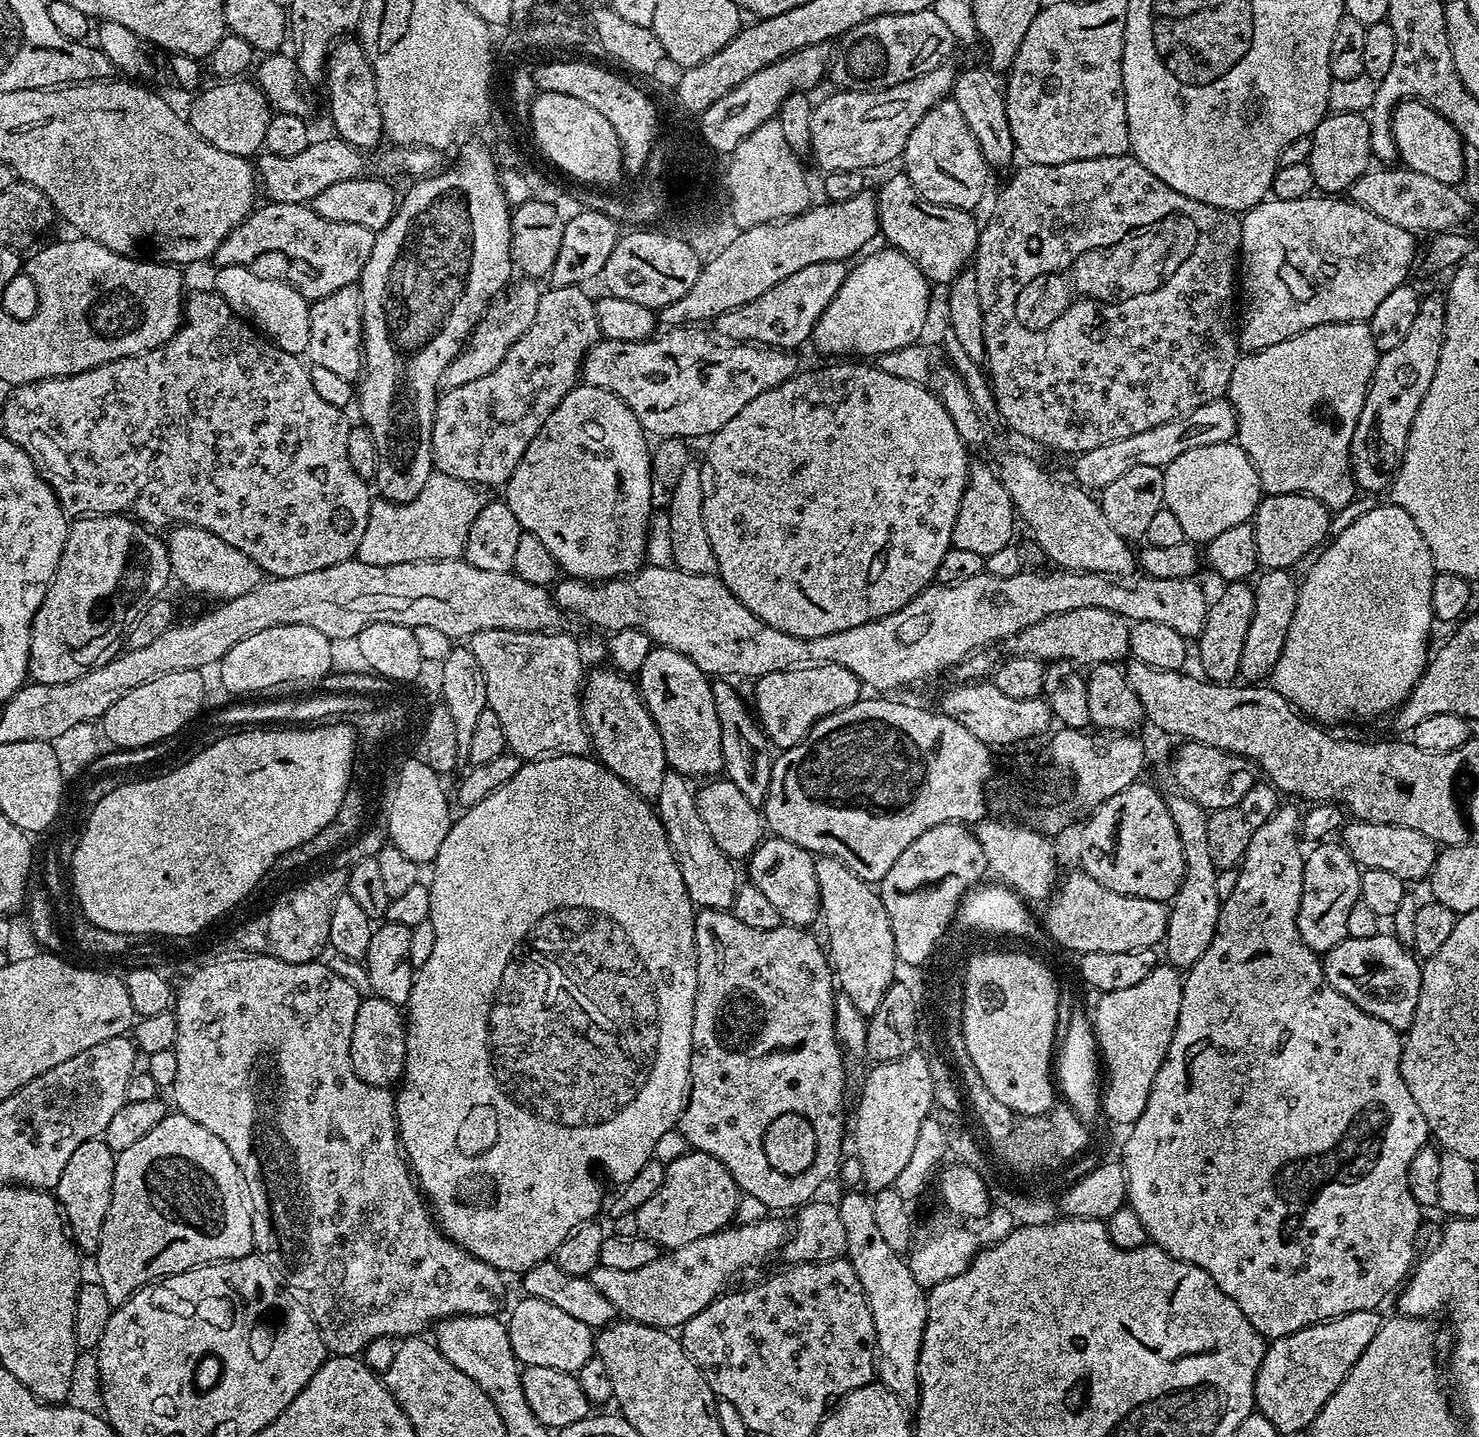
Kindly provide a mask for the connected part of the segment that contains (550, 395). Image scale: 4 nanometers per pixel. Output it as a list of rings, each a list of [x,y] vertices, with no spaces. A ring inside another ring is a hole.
[[[580,286],[549,287],[547,290],[541,291],[536,321],[510,346],[509,353],[506,354],[501,365],[496,370],[491,370],[490,374],[486,374],[484,378],[478,378],[477,381],[469,382],[461,388],[445,391],[437,399],[434,426],[432,427],[432,463],[435,471],[450,474],[450,478],[458,478],[462,482],[483,486],[485,489],[487,489],[486,487],[492,488],[495,484],[497,486],[507,484],[510,474],[514,474],[518,462],[522,462],[522,454],[526,454],[526,446],[530,446],[530,442],[534,442],[534,434],[538,434],[538,430],[542,430],[546,418],[550,418],[550,414],[554,414],[558,402],[562,402],[562,398],[566,398],[566,394],[570,394],[570,390],[576,387],[581,379],[584,355],[595,346],[597,340],[601,339],[598,314],[596,313],[596,300],[593,297],[588,297],[584,291],[585,289]]]

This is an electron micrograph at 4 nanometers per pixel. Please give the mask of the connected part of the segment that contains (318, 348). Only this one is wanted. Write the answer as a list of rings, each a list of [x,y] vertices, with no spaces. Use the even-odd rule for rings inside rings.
[[[356,284],[342,286],[321,300],[310,304],[310,342],[307,359],[312,364],[323,366],[339,374],[340,377],[355,381],[364,367],[364,323],[362,322],[362,302]]]

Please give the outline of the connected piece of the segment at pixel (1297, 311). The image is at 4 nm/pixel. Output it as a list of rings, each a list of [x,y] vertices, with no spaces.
[[[1313,194],[1306,198],[1294,198],[1293,200],[1278,200],[1275,198],[1265,198],[1261,204],[1255,204],[1254,207],[1249,208],[1247,212],[1243,213],[1240,222],[1240,255],[1238,257],[1239,263],[1242,265],[1242,296],[1244,292],[1244,313],[1239,313],[1238,316],[1238,348],[1241,353],[1247,354],[1250,352],[1261,352],[1266,350],[1266,346],[1278,346],[1278,342],[1286,342],[1286,338],[1294,338],[1294,334],[1302,334],[1302,330],[1310,330],[1314,326],[1322,326],[1323,324],[1355,324],[1357,322],[1367,322],[1370,317],[1374,314],[1374,310],[1378,310],[1380,305],[1385,298],[1387,298],[1394,289],[1405,283],[1409,279],[1408,271],[1412,268],[1412,263],[1417,263],[1418,252],[1416,256],[1416,240],[1417,237],[1411,232],[1402,230],[1402,226],[1394,226],[1390,222],[1386,222],[1382,218],[1378,218],[1378,214],[1370,214],[1370,210],[1366,210],[1362,206],[1352,203],[1351,199],[1348,198],[1333,198],[1328,194]]]

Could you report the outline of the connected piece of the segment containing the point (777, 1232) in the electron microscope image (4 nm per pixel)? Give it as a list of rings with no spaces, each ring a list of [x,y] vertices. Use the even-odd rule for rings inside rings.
[[[767,1218],[753,1224],[739,1224],[722,1228],[698,1242],[665,1251],[650,1266],[639,1270],[614,1270],[600,1266],[592,1271],[594,1286],[616,1307],[621,1317],[652,1328],[676,1330],[694,1318],[698,1310],[706,1310],[710,1302],[729,1287],[739,1272],[763,1262],[767,1256],[781,1251],[790,1235],[780,1220]]]

